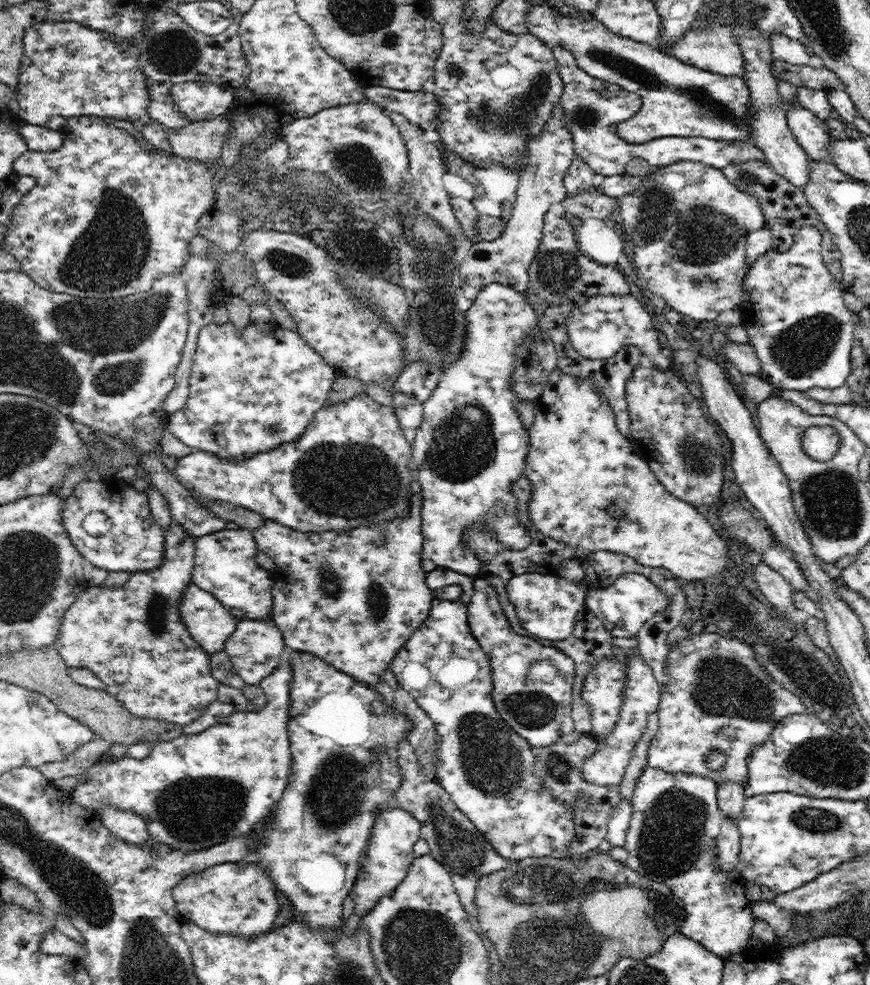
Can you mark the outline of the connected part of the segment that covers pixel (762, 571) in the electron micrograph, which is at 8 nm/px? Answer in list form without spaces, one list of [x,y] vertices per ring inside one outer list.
[[[763,561],[754,568],[753,580],[762,594],[774,606],[780,607],[785,614],[792,614],[797,610],[792,602],[792,585],[776,571],[768,567]]]

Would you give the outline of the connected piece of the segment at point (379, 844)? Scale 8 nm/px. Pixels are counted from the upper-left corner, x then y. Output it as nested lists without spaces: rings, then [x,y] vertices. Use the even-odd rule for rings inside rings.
[[[402,808],[384,809],[376,817],[373,832],[366,848],[366,856],[362,858],[359,874],[354,886],[352,899],[356,903],[353,914],[364,916],[375,908],[380,898],[389,896],[404,880],[415,859],[412,848],[420,839],[420,821]]]

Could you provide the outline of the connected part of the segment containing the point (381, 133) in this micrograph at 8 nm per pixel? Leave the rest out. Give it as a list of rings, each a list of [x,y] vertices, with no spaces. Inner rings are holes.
[[[362,99],[292,120],[283,126],[284,139],[289,146],[285,164],[294,169],[312,168],[328,174],[356,206],[386,200],[388,194],[398,190],[402,170],[409,166],[406,143],[388,113],[372,99]]]

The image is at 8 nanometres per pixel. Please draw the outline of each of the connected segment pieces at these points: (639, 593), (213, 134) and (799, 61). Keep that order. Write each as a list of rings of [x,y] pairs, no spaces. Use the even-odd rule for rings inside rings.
[[[621,574],[610,586],[587,590],[585,606],[602,620],[613,637],[636,637],[642,625],[658,612],[669,611],[670,593],[652,583],[645,574]]]
[[[224,114],[210,120],[191,121],[184,128],[169,129],[170,152],[179,157],[215,163],[221,155],[229,126],[229,117]]]
[[[772,33],[769,41],[771,42],[772,56],[775,59],[782,59],[795,65],[814,66],[817,64],[810,48],[796,39],[780,33]]]

